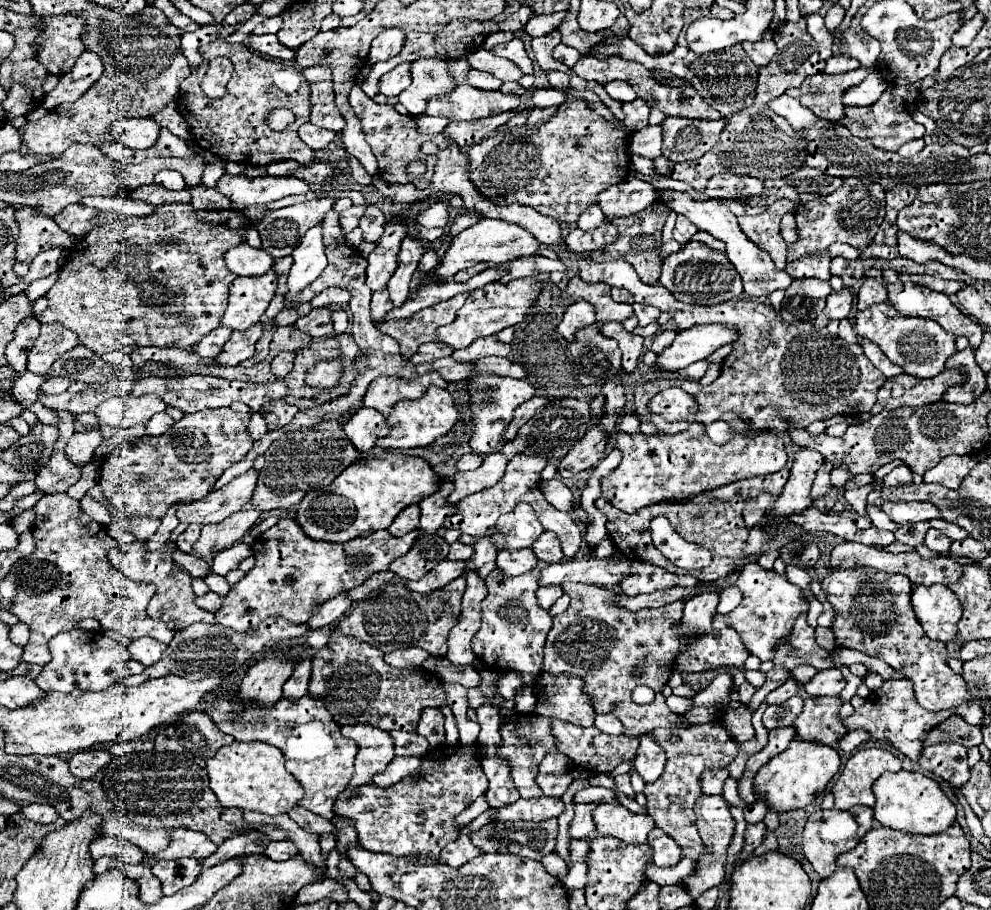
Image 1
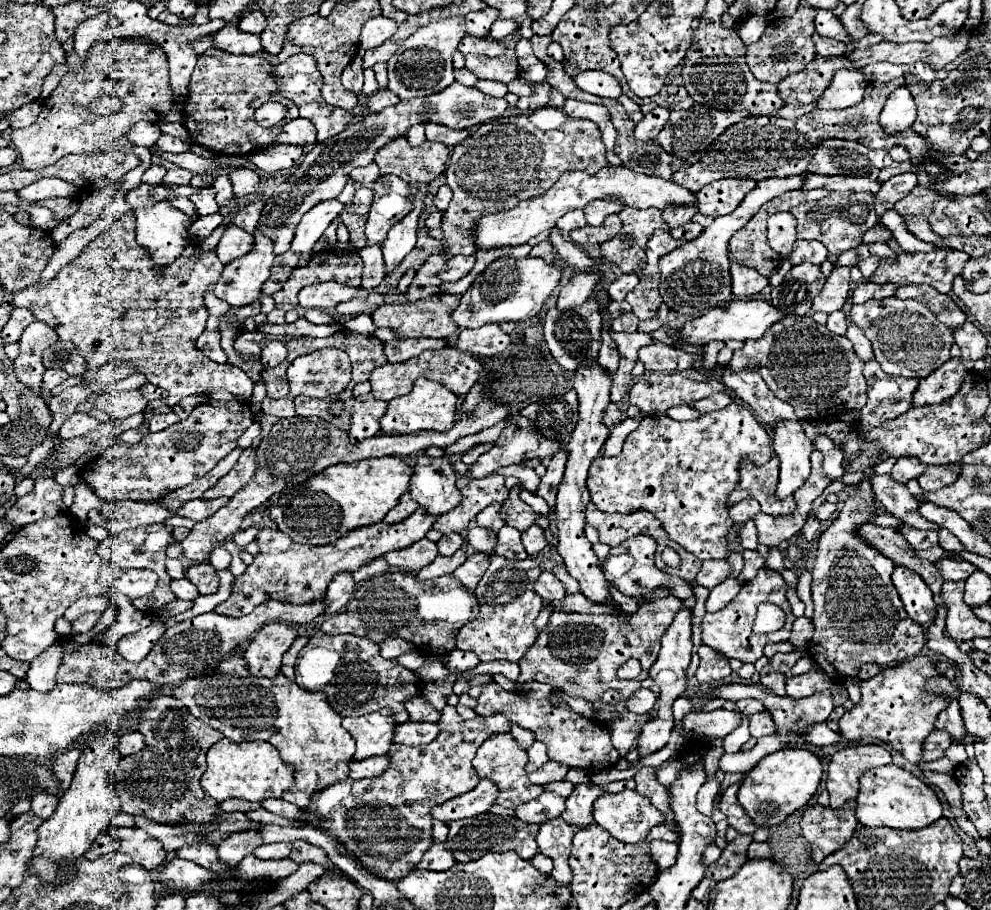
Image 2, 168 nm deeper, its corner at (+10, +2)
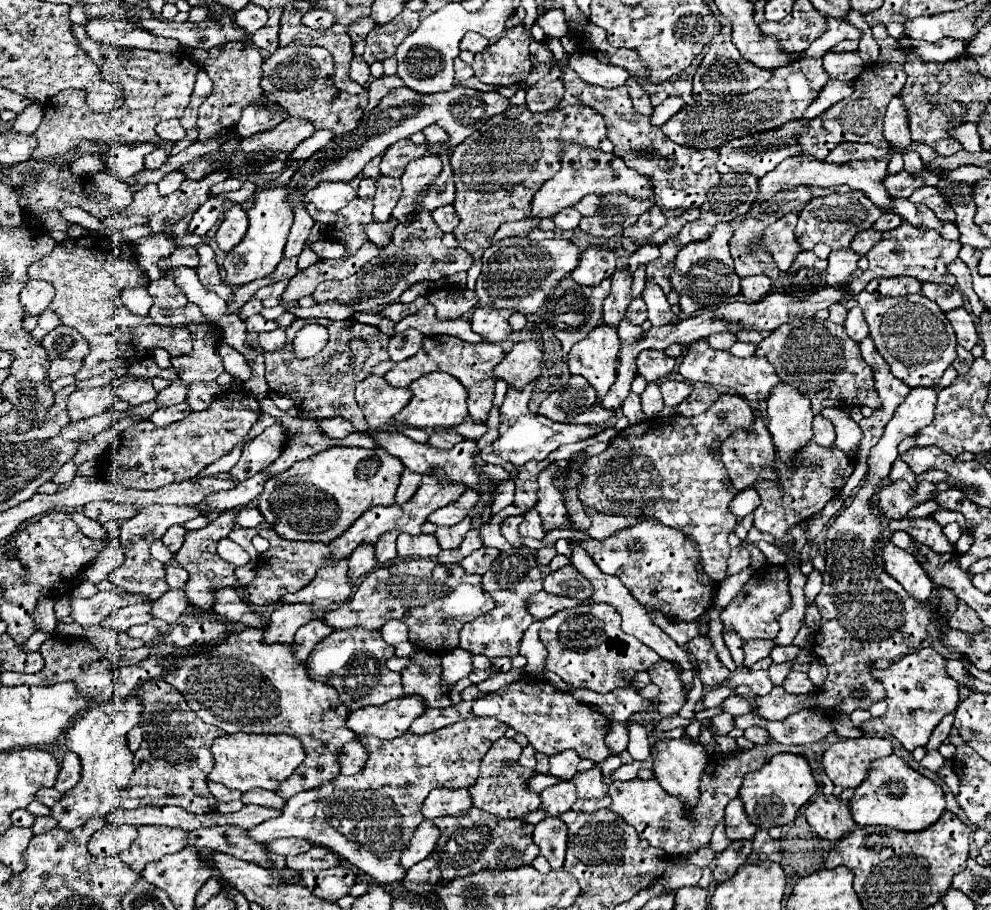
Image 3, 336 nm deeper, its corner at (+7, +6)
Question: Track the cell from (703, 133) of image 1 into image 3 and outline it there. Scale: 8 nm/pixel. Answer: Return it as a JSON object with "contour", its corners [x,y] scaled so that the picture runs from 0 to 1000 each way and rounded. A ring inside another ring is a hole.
{"contour":[[[808,63],[806,67],[780,78],[778,89],[770,98],[752,102],[748,107],[740,107],[738,111],[709,113],[705,120],[691,115],[681,129],[677,129],[667,140],[667,144],[683,159],[693,159],[701,164],[728,162],[732,155],[752,151],[764,144],[782,142],[794,133],[808,131],[812,120],[822,111],[822,107],[826,104],[826,100],[832,96],[835,89],[837,85],[830,76],[828,63]]]}

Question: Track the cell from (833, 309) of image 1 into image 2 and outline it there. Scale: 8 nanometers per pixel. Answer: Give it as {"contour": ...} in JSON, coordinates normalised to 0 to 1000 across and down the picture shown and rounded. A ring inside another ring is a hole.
{"contour":[[[842,293],[838,304],[834,307],[834,313],[829,315],[829,320],[825,322],[825,326],[821,326],[821,342],[831,342],[831,344],[840,344],[850,340],[852,331],[856,329],[856,320],[858,320],[858,293]]]}

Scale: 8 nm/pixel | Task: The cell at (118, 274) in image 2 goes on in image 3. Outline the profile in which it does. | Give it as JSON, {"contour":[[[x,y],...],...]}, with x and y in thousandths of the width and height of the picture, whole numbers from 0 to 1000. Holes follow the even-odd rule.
{"contour":[[[84,258],[60,267],[51,280],[43,282],[29,296],[29,307],[41,307],[55,315],[55,326],[49,340],[60,346],[64,357],[78,362],[90,377],[90,390],[76,416],[92,416],[114,403],[130,403],[152,392],[158,381],[166,384],[173,392],[191,390],[195,386],[195,357],[207,353],[207,346],[199,335],[187,335],[189,357],[166,359],[150,355],[150,348],[136,346],[122,333],[122,322],[126,318],[150,313],[150,304],[144,300],[140,287],[136,287],[132,274],[134,271],[126,265],[110,265],[108,258]],[[116,287],[130,287],[130,293]]]}

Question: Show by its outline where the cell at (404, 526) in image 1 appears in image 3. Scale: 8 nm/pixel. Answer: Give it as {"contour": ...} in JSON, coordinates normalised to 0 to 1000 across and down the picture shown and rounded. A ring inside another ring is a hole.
{"contour":[[[413,515],[407,518],[407,522],[405,522],[405,533],[403,533],[401,546],[399,546],[399,548],[401,548],[401,555],[411,553],[411,551],[421,542],[423,529],[425,529],[425,524],[423,524],[421,520],[415,520]]]}

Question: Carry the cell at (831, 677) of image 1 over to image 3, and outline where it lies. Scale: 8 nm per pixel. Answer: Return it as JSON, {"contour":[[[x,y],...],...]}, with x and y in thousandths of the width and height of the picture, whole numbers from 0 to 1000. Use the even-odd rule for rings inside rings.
{"contour":[[[798,737],[790,751],[790,757],[794,762],[800,762],[800,764],[816,764],[822,759],[822,753],[820,748],[816,746],[814,740],[804,740],[804,737]]]}

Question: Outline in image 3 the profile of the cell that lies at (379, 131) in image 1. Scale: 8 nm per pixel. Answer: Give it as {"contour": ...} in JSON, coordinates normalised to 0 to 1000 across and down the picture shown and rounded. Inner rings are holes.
{"contour":[[[409,153],[409,155],[401,155],[399,159],[395,159],[384,175],[384,192],[395,192],[395,195],[405,195],[407,186],[411,184],[411,179],[429,173],[431,168],[435,168],[437,162],[433,157],[427,159],[419,159],[417,155]]]}

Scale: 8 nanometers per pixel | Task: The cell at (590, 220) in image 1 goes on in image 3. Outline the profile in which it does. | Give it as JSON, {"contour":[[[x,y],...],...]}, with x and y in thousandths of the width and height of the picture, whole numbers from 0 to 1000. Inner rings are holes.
{"contour":[[[568,230],[566,234],[562,234],[558,238],[562,252],[566,252],[566,254],[578,254],[580,249],[584,249],[586,241],[588,241],[588,236],[584,236],[584,232],[580,232],[580,230]]]}

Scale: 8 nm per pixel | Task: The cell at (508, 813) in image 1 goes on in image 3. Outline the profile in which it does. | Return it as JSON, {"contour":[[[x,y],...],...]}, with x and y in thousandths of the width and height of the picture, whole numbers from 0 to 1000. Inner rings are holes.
{"contour":[[[566,858],[566,860],[546,869],[544,891],[548,891],[550,896],[556,896],[556,898],[564,898],[566,893],[574,891],[580,880],[582,880],[580,863],[576,858]]]}

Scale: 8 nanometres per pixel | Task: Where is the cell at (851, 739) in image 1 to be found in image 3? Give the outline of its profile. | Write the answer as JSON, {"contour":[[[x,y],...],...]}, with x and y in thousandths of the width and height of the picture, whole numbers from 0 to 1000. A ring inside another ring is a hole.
{"contour":[[[808,779],[804,784],[798,784],[790,792],[772,792],[764,784],[756,784],[748,788],[740,788],[740,795],[744,801],[768,797],[776,801],[778,810],[790,819],[822,816],[841,805],[839,788],[828,781],[820,781],[820,779]]]}

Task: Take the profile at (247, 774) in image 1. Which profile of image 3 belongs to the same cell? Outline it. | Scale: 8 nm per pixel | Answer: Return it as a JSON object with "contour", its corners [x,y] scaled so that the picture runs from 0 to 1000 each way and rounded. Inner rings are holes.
{"contour":[[[225,808],[215,816],[213,825],[217,832],[217,843],[211,849],[211,858],[245,871],[253,867],[277,869],[308,834],[304,816],[292,808]]]}

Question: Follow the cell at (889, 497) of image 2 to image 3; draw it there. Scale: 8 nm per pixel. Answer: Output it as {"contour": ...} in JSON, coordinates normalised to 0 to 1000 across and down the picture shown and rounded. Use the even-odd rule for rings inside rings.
{"contour":[[[903,504],[903,511],[899,513],[899,520],[897,520],[897,529],[915,529],[917,533],[925,533],[921,518],[909,504]]]}

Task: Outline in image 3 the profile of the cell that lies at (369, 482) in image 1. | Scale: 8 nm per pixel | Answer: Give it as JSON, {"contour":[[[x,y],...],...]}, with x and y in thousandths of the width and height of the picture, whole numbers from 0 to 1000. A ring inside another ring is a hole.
{"contour":[[[336,491],[320,498],[314,504],[298,509],[288,520],[269,526],[265,542],[259,546],[259,559],[267,573],[288,592],[296,595],[322,595],[334,597],[338,590],[348,586],[370,559],[399,555],[399,540],[409,511],[393,500],[388,493],[362,493],[362,491]]]}

